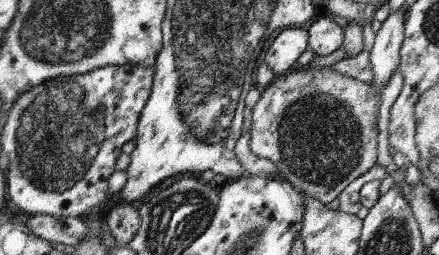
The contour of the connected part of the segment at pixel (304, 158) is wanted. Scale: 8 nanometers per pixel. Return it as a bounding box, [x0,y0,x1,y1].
[249,66,380,205]

